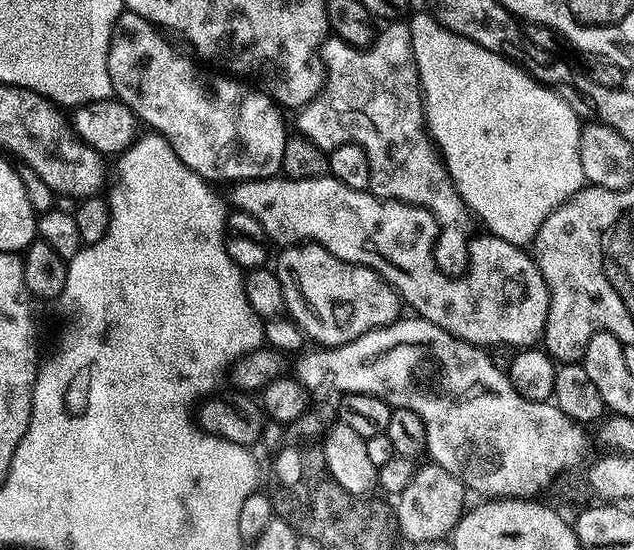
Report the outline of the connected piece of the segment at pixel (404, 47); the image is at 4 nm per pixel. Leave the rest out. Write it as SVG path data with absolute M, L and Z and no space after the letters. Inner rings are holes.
M394 19L382 34L367 48L358 48L330 35L322 43L322 64L324 80L322 90L311 101L302 106L298 117L297 132L312 143L327 151L341 145L359 145L368 155L370 164L369 192L383 201L402 201L406 205L415 205L426 209L438 221L438 237L434 240L434 262L438 270L446 277L467 276L470 267L468 246L472 236L469 207L460 199L452 179L448 175L436 152L434 143L426 131L426 120L422 111L422 95L417 86L418 69L414 65L414 52L410 42L409 24Z

